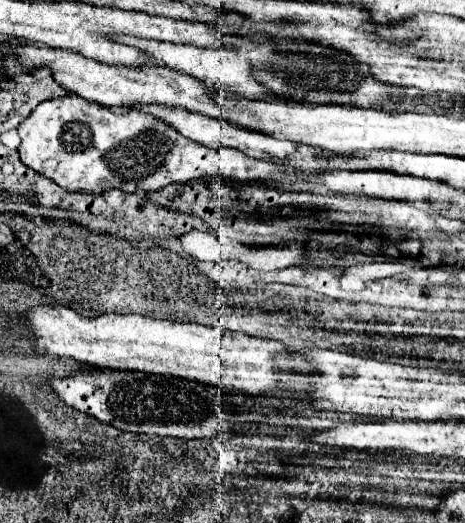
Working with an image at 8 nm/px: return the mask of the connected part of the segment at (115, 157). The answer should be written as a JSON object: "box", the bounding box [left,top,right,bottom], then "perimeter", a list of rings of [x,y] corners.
{"box":[19,95,231,193],"perimeter":[[[77,95],[51,99],[37,105],[33,113],[19,125],[19,137],[21,161],[33,171],[57,181],[57,185],[69,193],[105,193],[107,189],[121,189],[125,193],[151,193],[163,189],[165,185],[187,183],[205,175],[223,175],[227,181],[231,181],[231,175],[227,175],[227,165],[215,165],[215,161],[211,161],[211,149],[191,143],[159,119],[135,111],[117,113],[97,103],[89,103]]]}

